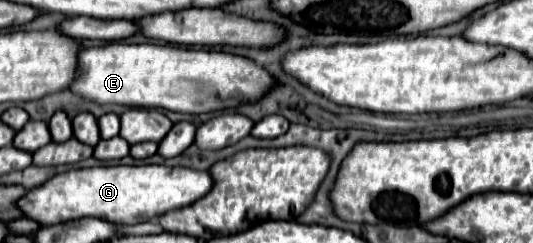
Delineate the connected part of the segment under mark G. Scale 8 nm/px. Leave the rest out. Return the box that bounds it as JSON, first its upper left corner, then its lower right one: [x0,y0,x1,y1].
[19,166,213,224]

